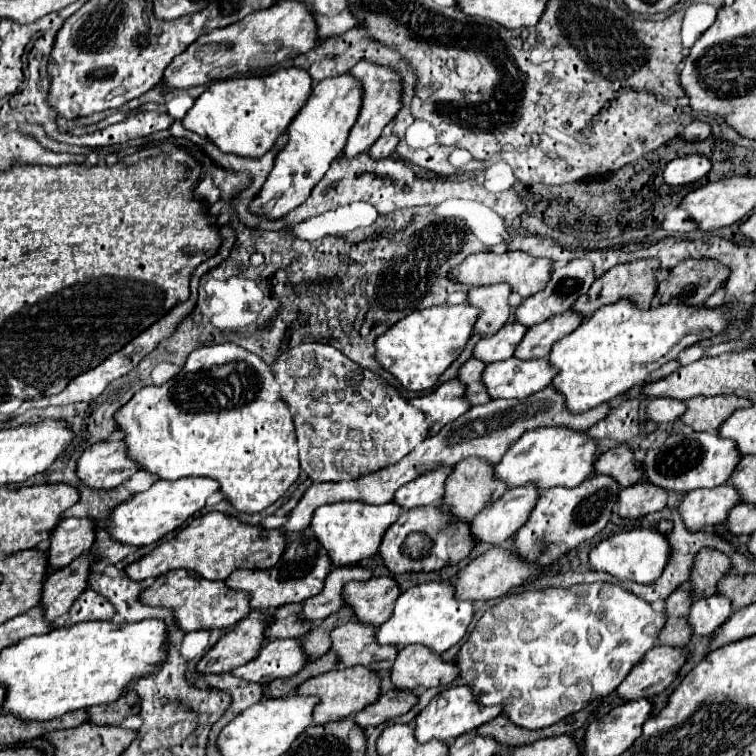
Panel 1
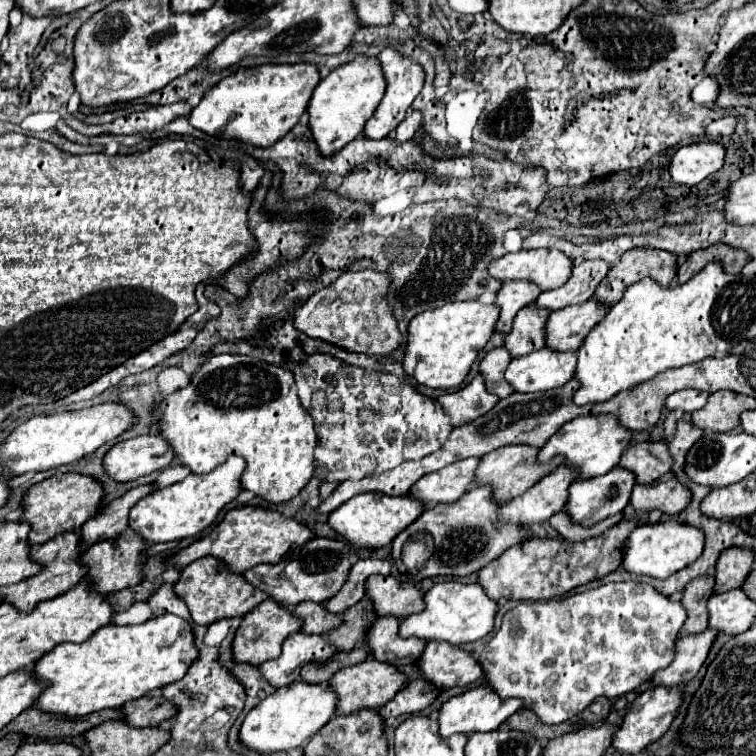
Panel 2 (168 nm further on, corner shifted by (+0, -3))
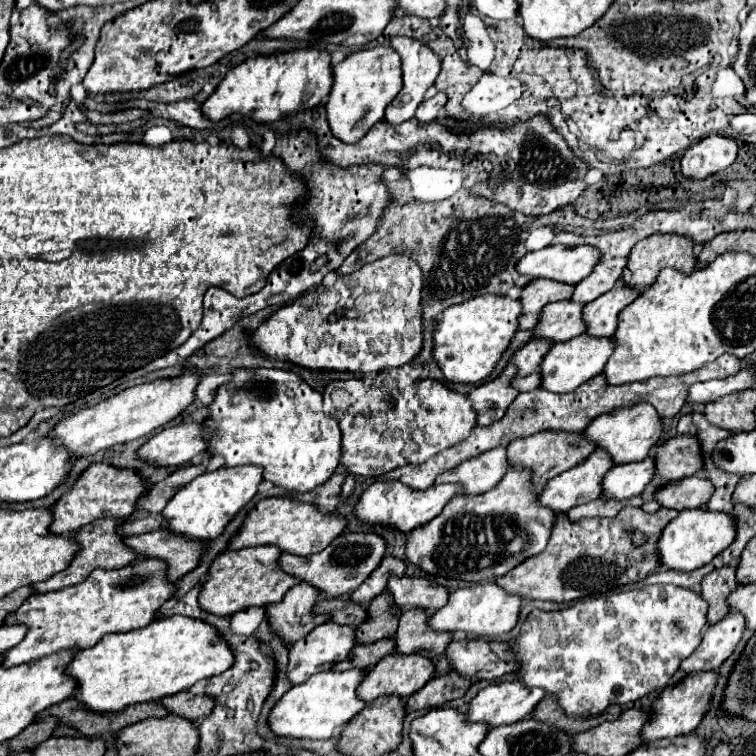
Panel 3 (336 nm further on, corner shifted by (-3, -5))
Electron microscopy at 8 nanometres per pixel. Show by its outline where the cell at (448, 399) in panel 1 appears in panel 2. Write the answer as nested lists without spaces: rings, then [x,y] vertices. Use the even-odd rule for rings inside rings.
[[[475,376],[471,384],[467,384],[459,392],[439,396],[437,402],[443,404],[443,408],[451,416],[453,426],[463,426],[477,420],[479,416],[485,416],[499,402],[499,398],[487,390],[483,376]]]

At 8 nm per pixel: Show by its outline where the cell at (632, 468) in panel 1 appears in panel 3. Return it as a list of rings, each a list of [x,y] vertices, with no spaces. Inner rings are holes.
[[[684,434],[670,438],[656,446],[656,476],[666,482],[676,482],[680,478],[692,476],[702,468],[700,444],[694,434]]]

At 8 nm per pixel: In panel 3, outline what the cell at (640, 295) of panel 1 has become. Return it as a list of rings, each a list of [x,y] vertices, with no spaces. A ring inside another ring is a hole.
[[[654,234],[654,236],[648,236],[648,238],[640,240],[632,248],[632,252],[628,256],[628,264],[624,266],[624,272],[620,276],[620,282],[640,290],[640,288],[650,286],[656,280],[656,274],[662,268],[676,268],[678,272],[688,274],[696,266],[696,256],[692,254],[692,248],[694,248],[694,244],[690,240],[686,240],[686,238],[682,238],[682,236],[674,236],[674,234]]]

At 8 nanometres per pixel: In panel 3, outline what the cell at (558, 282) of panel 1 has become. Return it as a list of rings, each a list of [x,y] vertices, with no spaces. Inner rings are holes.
[[[610,258],[610,260],[598,262],[596,268],[592,270],[592,274],[574,286],[574,294],[570,300],[586,304],[586,302],[596,300],[598,296],[606,294],[618,282],[624,264],[626,264],[626,258]]]

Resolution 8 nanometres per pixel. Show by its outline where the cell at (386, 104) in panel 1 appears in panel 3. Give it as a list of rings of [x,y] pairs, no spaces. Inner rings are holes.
[[[396,36],[390,40],[390,48],[402,58],[402,80],[404,80],[404,86],[402,90],[398,92],[398,96],[390,102],[390,106],[386,108],[386,114],[384,114],[384,120],[392,126],[396,124],[402,124],[410,118],[414,118],[414,112],[418,108],[418,104],[422,102],[422,96],[424,92],[434,84],[438,72],[440,72],[440,58],[424,44],[420,44],[418,40],[412,40],[412,38],[404,38],[404,36]]]

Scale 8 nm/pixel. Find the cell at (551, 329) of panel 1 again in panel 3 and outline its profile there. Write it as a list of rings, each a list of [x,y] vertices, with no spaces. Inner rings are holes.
[[[616,284],[610,292],[604,296],[584,304],[582,316],[586,324],[586,334],[596,338],[608,338],[616,332],[616,316],[622,308],[626,308],[634,298],[638,296],[638,290],[628,288],[624,284]]]

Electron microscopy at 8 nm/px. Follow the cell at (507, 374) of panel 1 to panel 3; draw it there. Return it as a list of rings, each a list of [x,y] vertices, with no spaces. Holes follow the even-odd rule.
[[[576,336],[568,342],[560,342],[554,344],[544,360],[540,362],[540,388],[548,390],[548,392],[556,392],[556,394],[566,394],[576,390],[582,382],[594,378],[596,374],[600,374],[604,370],[604,364],[608,362],[608,358],[614,352],[614,342],[612,338],[592,338],[592,336]]]

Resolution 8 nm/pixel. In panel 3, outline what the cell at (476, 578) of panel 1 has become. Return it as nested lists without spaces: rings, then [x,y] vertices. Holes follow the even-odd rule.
[[[630,506],[619,512],[616,518],[584,518],[578,522],[570,522],[566,518],[566,514],[558,514],[558,518],[556,518],[558,524],[554,524],[554,528],[552,528],[552,536],[548,540],[546,550],[536,556],[530,556],[528,560],[524,560],[522,564],[512,568],[506,576],[496,578],[496,584],[500,588],[504,588],[506,592],[512,592],[524,600],[528,600],[528,596],[530,596],[530,598],[538,598],[538,600],[572,602],[572,600],[580,600],[580,598],[608,596],[630,582],[638,582],[638,580],[646,578],[658,566],[658,558],[654,554],[658,534],[676,516],[678,516],[678,512],[668,510],[668,508],[660,508],[656,514],[646,514],[642,508],[630,508]],[[634,530],[644,534],[644,538],[646,538],[644,544],[634,546],[634,542],[632,542]]]

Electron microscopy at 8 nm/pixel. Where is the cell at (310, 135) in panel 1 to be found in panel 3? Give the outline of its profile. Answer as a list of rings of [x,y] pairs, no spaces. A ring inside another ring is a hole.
[[[376,46],[372,50],[358,50],[350,54],[334,68],[334,84],[326,102],[326,116],[332,136],[346,144],[358,142],[376,122],[384,118],[384,108],[394,100],[400,88],[400,56],[396,56],[392,48]]]

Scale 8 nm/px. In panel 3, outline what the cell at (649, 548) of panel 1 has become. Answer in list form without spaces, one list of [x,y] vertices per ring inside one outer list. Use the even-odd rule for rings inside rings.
[[[692,508],[682,510],[658,536],[656,542],[656,556],[660,566],[680,572],[692,572],[694,568],[702,568],[708,564],[718,552],[728,548],[736,536],[734,518],[722,512],[710,512],[706,508]]]

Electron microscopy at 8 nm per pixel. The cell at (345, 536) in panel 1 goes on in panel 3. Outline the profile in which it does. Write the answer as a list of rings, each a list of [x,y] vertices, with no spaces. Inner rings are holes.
[[[392,480],[392,482],[374,482],[358,500],[354,506],[354,514],[362,524],[380,524],[396,528],[398,532],[412,532],[414,528],[430,522],[434,516],[440,514],[440,510],[448,504],[452,496],[460,494],[458,484],[440,484],[430,486],[426,490],[410,490],[408,486]]]

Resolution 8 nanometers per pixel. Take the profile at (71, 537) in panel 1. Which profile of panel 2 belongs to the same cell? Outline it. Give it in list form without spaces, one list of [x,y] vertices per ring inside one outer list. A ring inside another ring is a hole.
[[[151,484],[137,486],[129,490],[125,496],[113,500],[107,504],[95,518],[85,522],[81,530],[81,548],[89,548],[91,544],[97,544],[101,540],[109,540],[113,536],[123,534],[129,528],[129,510],[145,498],[153,490]]]

